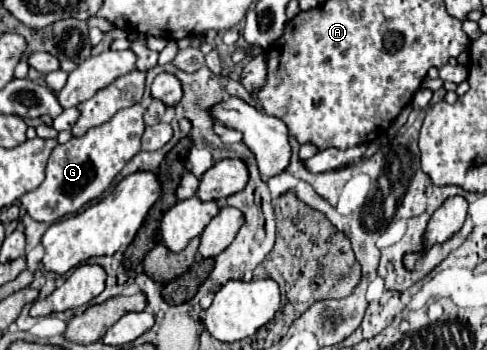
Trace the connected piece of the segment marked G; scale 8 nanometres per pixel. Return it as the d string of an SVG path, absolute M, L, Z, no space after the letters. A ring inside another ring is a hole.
M133 104L119 110L109 122L91 128L81 138L71 138L67 144L55 146L45 168L45 180L39 188L23 194L19 198L21 208L39 222L53 224L55 220L79 212L87 202L99 198L113 182L113 178L123 170L123 166L139 152L139 140L145 130L143 122L145 108Z

